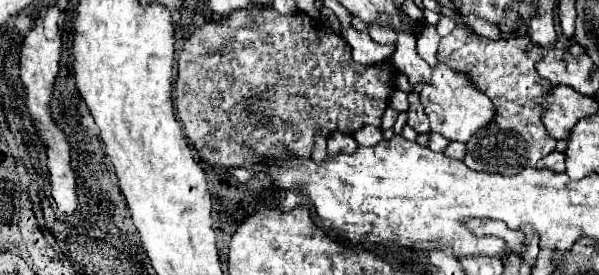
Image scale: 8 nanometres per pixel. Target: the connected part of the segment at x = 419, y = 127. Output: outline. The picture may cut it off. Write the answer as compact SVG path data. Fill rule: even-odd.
M410 92L410 94L408 94L408 100L410 100L408 126L412 126L418 134L420 134L420 132L428 132L428 130L430 130L430 122L428 122L428 116L426 116L426 112L424 112L424 106L422 106L422 102L420 102L418 92Z

